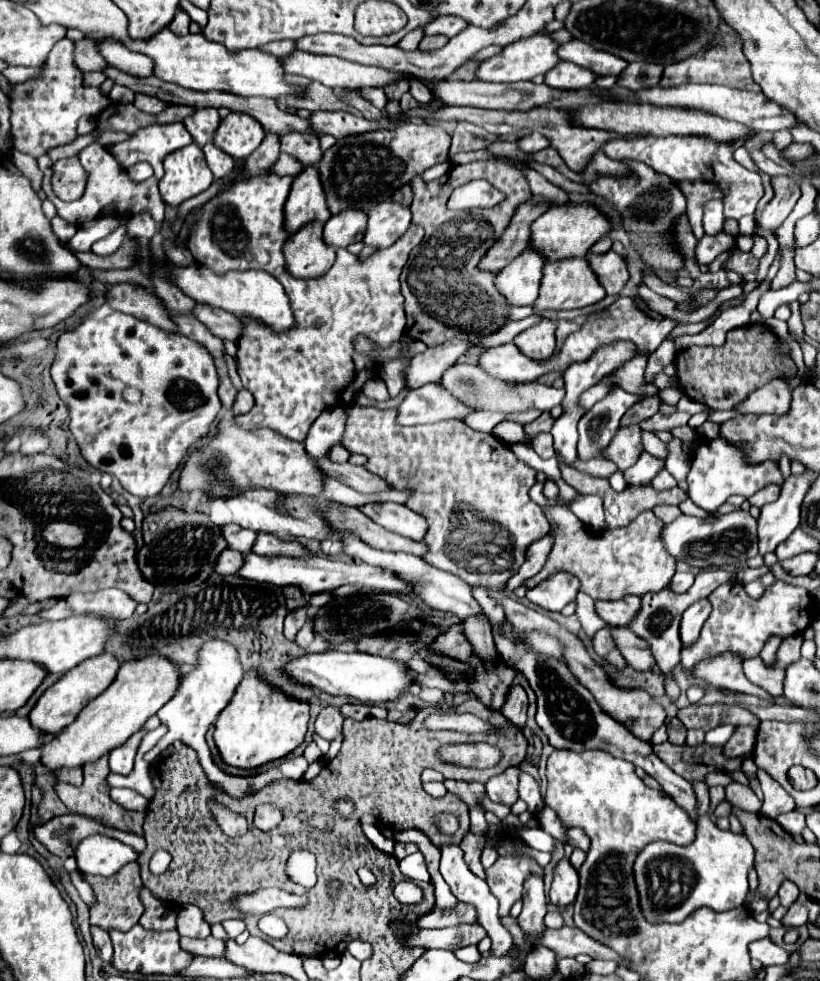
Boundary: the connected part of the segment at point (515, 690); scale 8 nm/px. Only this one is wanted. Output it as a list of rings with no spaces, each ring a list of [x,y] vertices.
[[[514,684],[506,696],[506,702],[502,706],[502,714],[520,730],[526,726],[526,710],[528,710],[528,696],[522,686]]]

